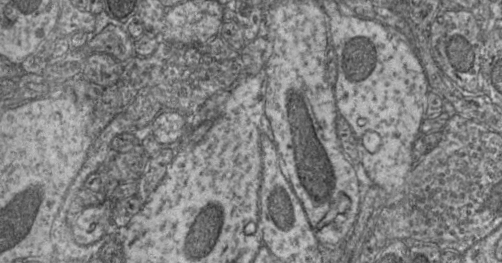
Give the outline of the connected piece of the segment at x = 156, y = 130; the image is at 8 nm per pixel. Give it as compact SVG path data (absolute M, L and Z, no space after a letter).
M163 110L151 123L151 131L163 146L172 146L188 133L187 116L174 110Z

